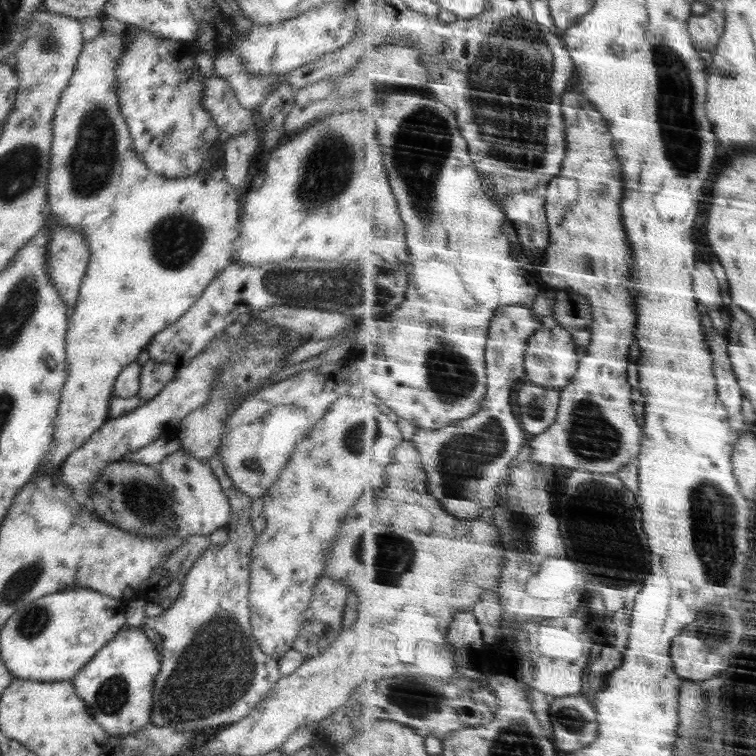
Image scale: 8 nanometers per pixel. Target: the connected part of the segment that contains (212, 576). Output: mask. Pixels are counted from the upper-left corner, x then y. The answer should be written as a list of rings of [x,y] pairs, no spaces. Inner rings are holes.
[[[227,525],[228,539],[221,545],[212,545],[199,556],[188,571],[178,598],[160,617],[145,617],[148,628],[162,635],[160,672],[155,677],[153,707],[150,723],[169,724],[182,732],[195,732],[208,726],[237,723],[248,716],[256,705],[274,688],[281,677],[279,657],[270,656],[258,646],[251,629],[249,609],[250,551],[258,535],[255,532],[237,532]]]

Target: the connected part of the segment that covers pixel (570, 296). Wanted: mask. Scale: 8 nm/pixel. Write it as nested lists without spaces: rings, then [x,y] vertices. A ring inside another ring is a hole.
[[[572,287],[559,288],[555,294],[554,318],[560,321],[562,327],[574,332],[581,328],[591,328],[595,321],[593,303],[586,295]]]

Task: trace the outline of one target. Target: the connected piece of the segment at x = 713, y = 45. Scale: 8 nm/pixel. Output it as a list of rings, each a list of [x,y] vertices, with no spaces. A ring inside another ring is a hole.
[[[720,6],[703,15],[696,15],[689,21],[689,29],[698,50],[714,54],[726,32],[727,13]]]

